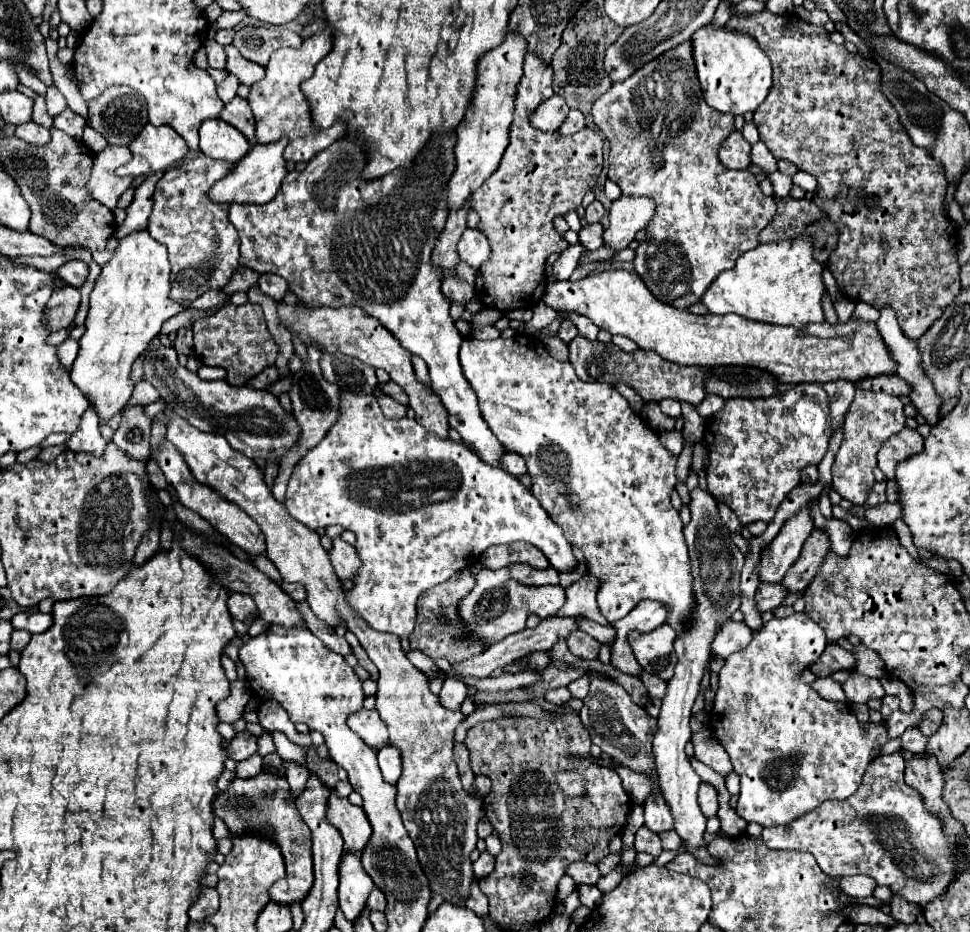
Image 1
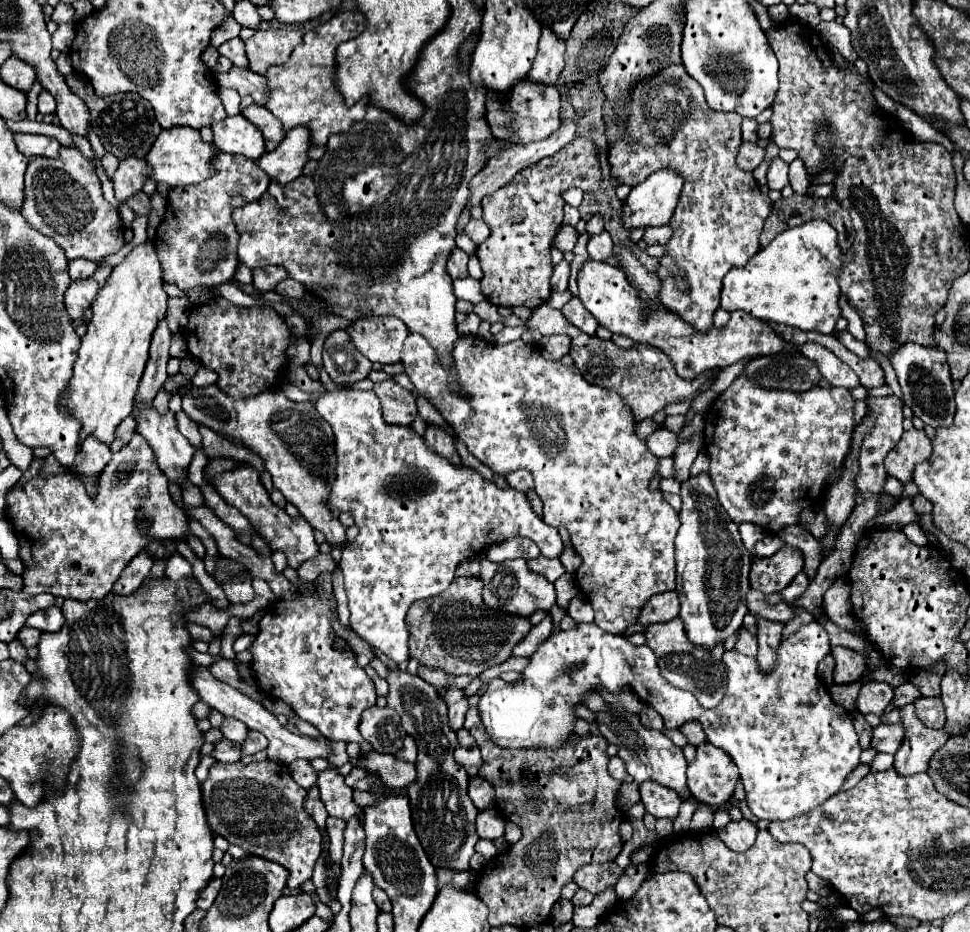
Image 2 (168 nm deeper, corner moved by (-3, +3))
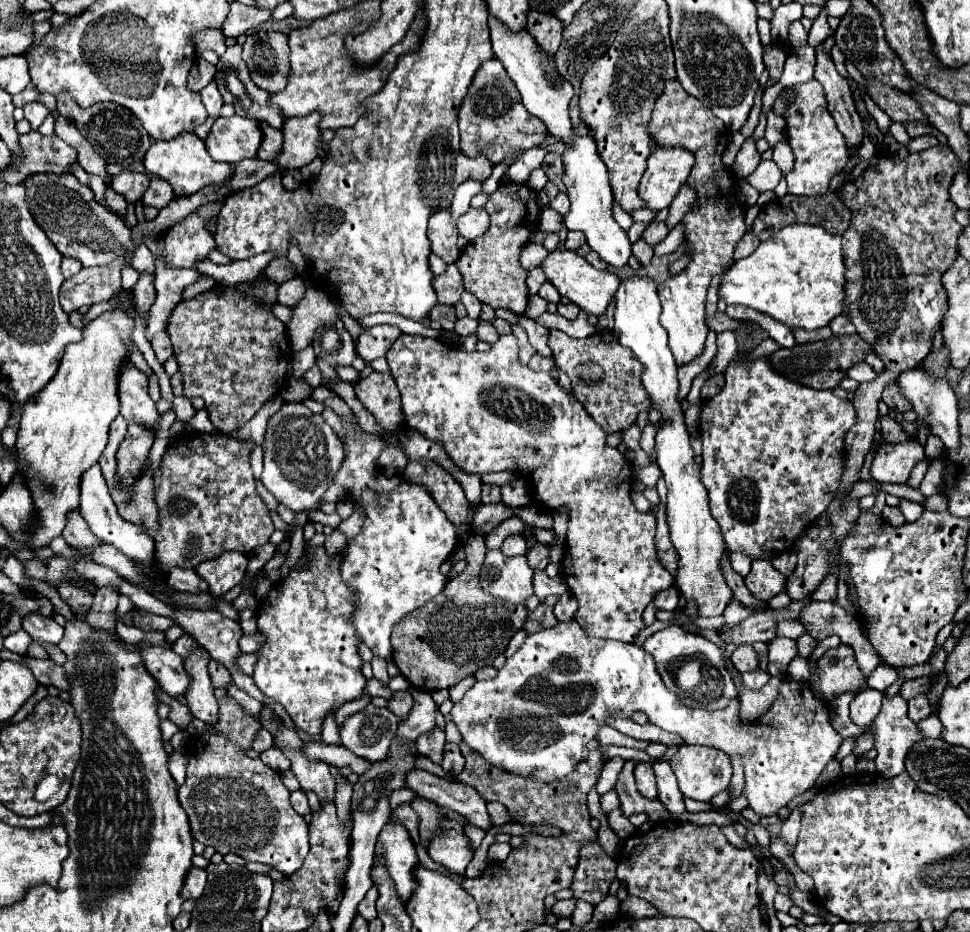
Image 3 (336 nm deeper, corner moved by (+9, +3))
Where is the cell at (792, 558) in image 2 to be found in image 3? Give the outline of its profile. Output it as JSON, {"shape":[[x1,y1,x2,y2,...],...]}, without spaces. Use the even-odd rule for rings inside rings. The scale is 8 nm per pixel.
{"shape":[[757,559,751,565,751,573,745,577,745,585,757,599,767,603,785,589,785,575,773,569,769,561]]}

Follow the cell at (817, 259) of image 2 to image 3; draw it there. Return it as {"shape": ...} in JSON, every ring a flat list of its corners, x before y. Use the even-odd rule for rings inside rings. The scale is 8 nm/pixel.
{"shape":[[789,225,777,231,769,241,761,243,749,257,739,259,731,265,731,269,723,275,719,285,719,297,723,297,729,305,745,305,757,309,761,313,771,315,773,319,785,323,787,327,799,329,819,329,827,327,831,319,843,313,845,303,845,263,843,263,843,249,841,237,829,235,825,229,817,225]]}

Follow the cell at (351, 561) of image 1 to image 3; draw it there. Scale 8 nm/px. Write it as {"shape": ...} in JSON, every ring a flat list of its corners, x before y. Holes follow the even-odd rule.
{"shape":[[285,403,267,425,265,435,265,469,263,485,275,495,279,503,295,513,311,513,329,487,329,481,339,471,343,461,343,443,321,415,311,413,303,403]]}

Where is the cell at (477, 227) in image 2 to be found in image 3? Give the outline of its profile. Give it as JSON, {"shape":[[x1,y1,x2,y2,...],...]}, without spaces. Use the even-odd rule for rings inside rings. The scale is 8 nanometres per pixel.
{"shape":[[469,209,465,215,457,219,459,235,463,235,467,241,475,241,489,229,489,213,481,209]]}

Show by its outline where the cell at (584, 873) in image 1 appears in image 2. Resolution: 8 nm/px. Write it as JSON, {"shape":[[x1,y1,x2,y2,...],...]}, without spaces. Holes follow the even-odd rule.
{"shape":[[615,861,613,863,593,863,593,865,583,865,575,873,573,881,579,887,583,887,583,889,591,891,593,895,597,895,603,889,607,889,609,885,615,885,621,873,623,873,623,869]]}

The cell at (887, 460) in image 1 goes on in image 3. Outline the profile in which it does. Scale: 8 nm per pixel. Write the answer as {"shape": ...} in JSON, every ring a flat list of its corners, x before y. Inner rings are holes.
{"shape":[[917,439,907,443,883,443,877,451,871,475,877,483,907,483,911,469,925,457]]}

